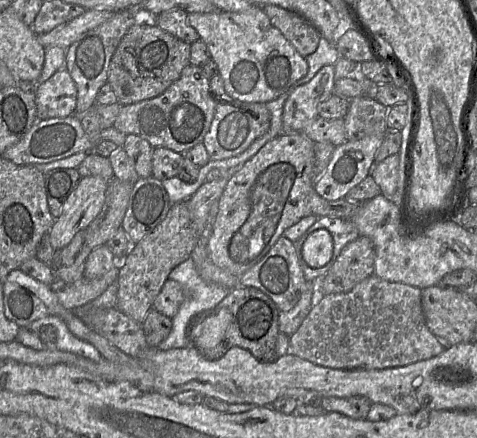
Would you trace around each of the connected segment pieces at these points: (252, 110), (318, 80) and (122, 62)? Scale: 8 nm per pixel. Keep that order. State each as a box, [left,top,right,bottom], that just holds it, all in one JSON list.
[[202,75,270,160],[282,65,334,133],[107,19,190,106]]

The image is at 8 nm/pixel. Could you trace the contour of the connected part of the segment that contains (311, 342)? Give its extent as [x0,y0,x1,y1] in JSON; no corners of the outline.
[290,274,446,369]

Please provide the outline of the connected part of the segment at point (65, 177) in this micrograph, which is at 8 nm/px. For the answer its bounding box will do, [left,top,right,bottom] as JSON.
[43,168,82,219]

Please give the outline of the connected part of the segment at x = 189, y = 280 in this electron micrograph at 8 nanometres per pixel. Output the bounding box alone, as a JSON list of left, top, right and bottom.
[157,257,231,350]

